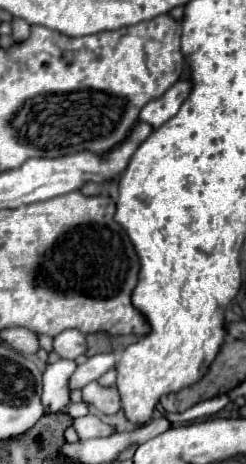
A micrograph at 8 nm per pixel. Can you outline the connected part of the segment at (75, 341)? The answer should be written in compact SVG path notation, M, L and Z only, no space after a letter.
M66 329L54 337L54 351L62 359L78 359L80 355L86 355L86 349L86 335L78 329Z

